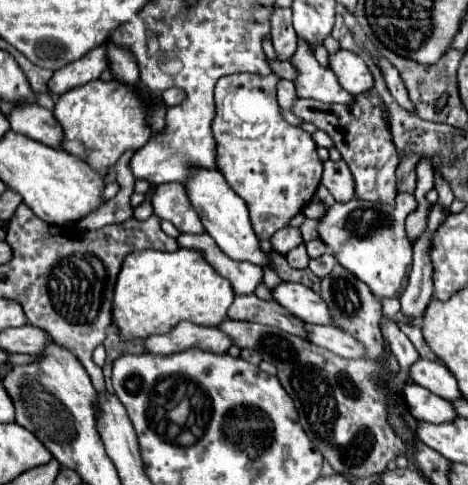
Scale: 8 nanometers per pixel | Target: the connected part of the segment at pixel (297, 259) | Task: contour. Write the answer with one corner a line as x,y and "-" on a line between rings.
305,244
297,246
295,250
291,250
291,252
287,254
287,262
289,262
291,268
297,268
297,270
307,268
307,264
309,264
309,256
307,256
307,252
305,252

